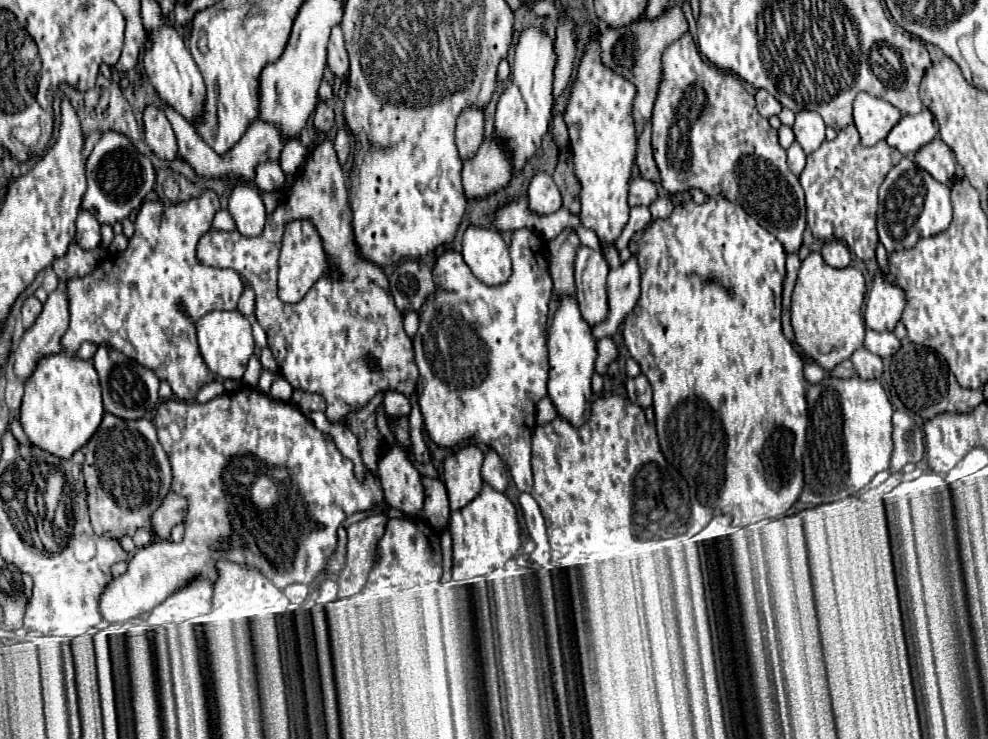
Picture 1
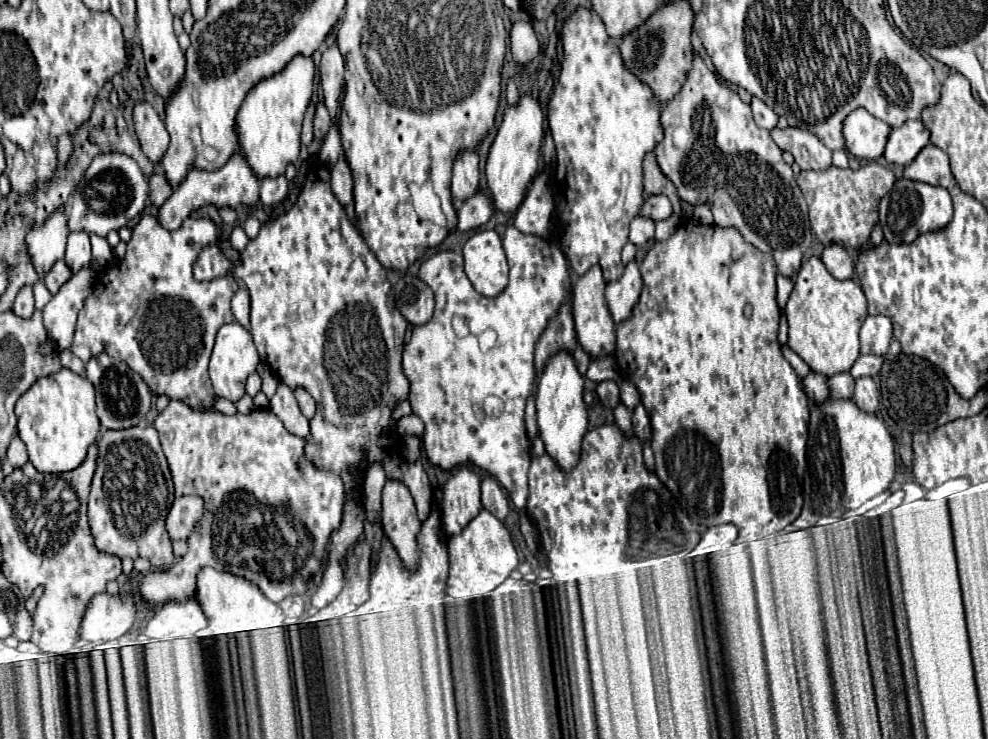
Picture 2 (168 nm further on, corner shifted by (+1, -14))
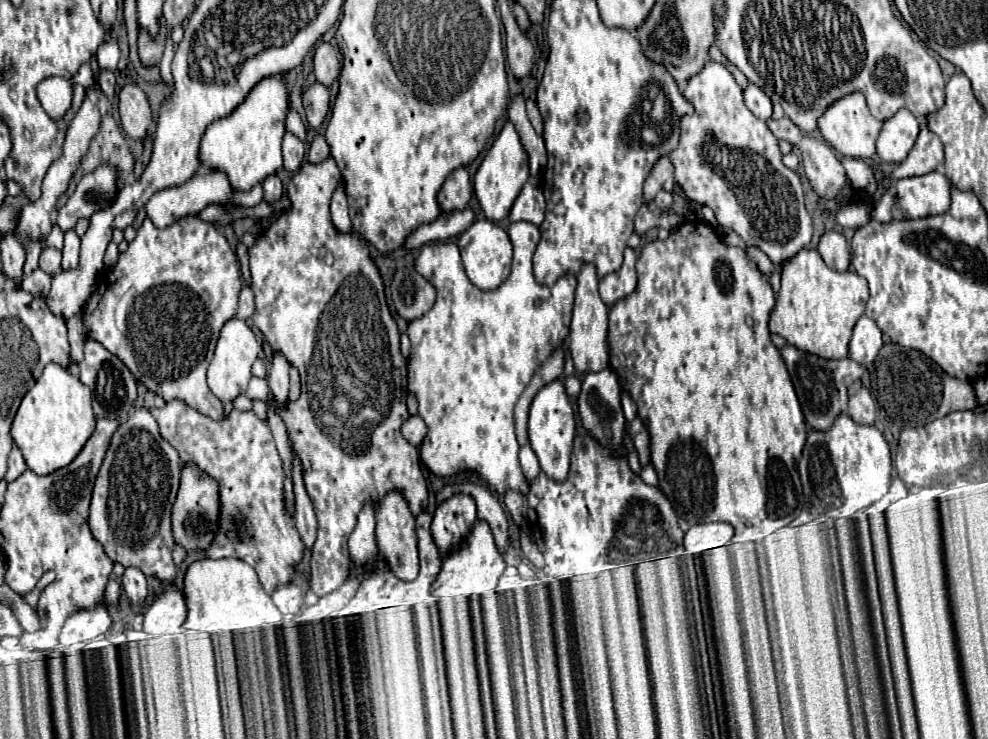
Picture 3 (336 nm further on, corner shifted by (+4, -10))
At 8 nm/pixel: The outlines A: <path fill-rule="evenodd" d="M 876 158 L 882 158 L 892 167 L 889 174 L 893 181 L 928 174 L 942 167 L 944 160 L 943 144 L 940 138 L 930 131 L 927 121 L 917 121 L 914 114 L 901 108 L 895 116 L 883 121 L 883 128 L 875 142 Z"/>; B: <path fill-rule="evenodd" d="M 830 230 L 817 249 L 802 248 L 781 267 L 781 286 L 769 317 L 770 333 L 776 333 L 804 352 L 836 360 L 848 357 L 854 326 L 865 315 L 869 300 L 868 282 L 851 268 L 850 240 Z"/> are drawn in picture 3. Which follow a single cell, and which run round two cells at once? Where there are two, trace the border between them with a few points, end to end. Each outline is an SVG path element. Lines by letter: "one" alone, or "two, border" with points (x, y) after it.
A: two, border (920, 122), (918, 124), (918, 134), (911, 149), (902, 161), (891, 166)
B: two, border (817, 249), (823, 261), (832, 269), (840, 272), (850, 268)

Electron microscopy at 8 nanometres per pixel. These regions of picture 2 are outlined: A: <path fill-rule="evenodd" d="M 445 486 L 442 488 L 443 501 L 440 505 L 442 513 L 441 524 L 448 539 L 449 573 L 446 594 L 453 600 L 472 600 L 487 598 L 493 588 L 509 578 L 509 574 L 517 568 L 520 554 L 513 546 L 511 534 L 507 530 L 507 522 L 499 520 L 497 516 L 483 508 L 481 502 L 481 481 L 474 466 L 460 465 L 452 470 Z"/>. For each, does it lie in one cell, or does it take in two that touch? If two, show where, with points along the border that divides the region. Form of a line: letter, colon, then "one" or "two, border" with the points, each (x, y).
A: two, border (483, 508), (457, 533), (448, 537)

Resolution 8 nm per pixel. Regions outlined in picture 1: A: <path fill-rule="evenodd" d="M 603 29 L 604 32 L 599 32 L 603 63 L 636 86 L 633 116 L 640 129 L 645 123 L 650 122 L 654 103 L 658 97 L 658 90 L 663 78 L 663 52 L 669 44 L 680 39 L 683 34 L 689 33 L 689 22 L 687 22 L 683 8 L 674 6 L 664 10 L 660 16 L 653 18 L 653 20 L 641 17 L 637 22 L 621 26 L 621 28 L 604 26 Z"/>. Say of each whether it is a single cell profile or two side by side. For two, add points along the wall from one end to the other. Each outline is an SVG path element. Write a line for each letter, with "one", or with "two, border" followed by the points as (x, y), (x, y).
A: one

